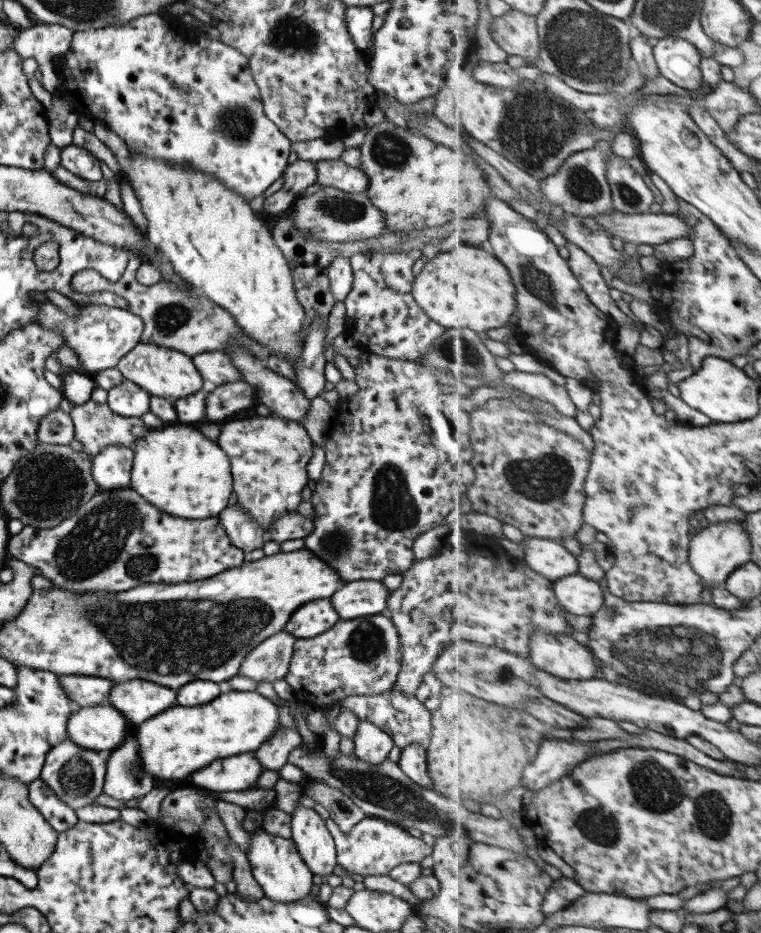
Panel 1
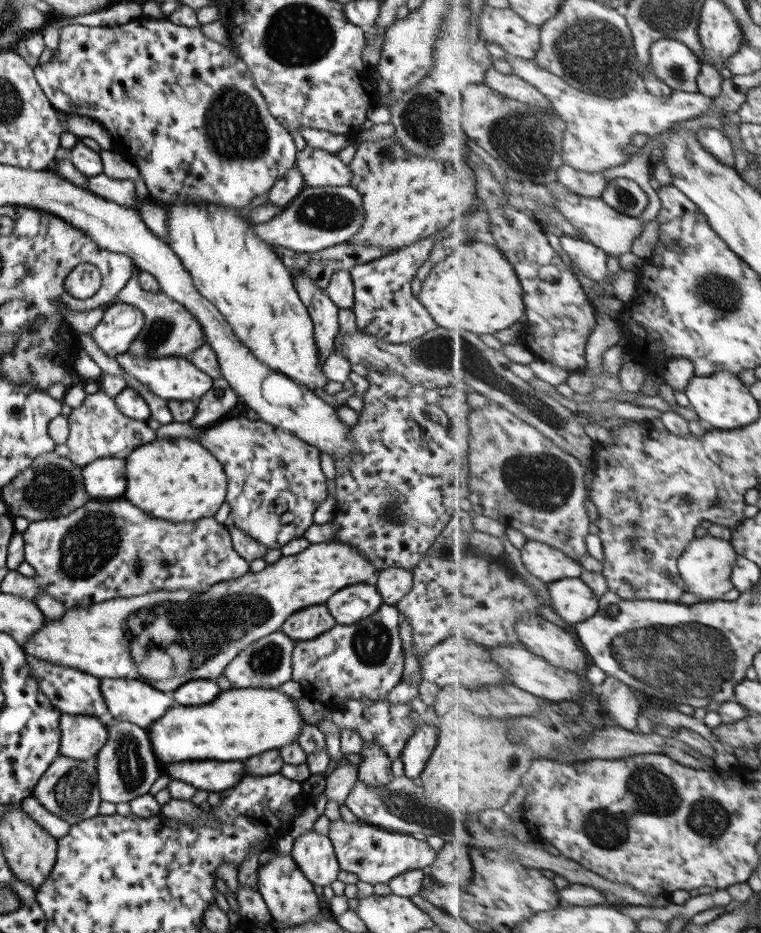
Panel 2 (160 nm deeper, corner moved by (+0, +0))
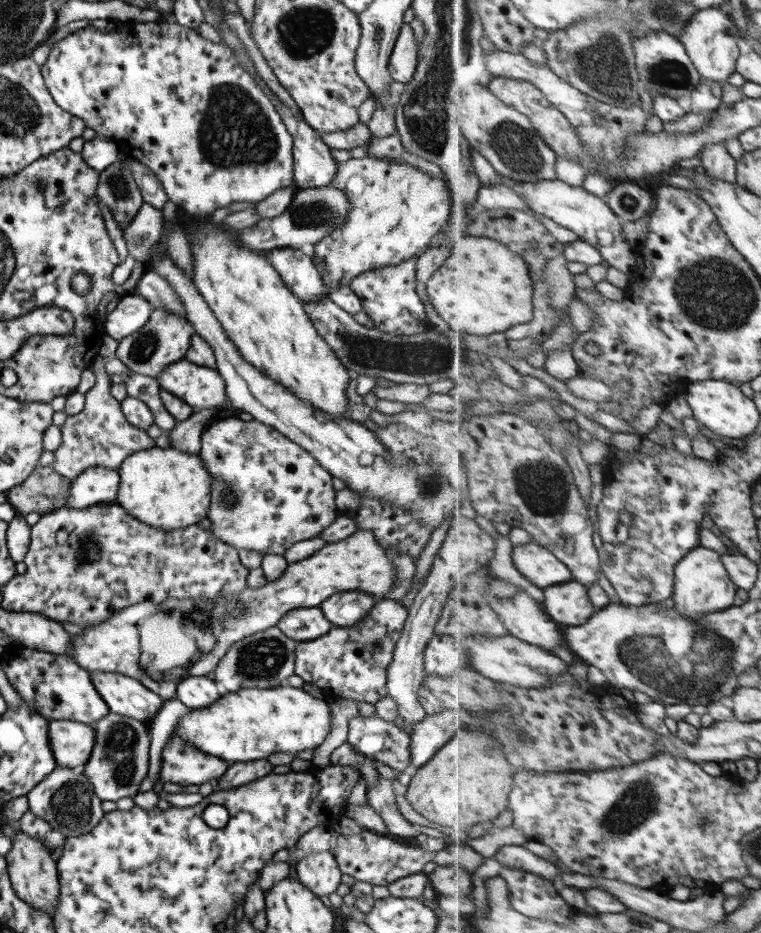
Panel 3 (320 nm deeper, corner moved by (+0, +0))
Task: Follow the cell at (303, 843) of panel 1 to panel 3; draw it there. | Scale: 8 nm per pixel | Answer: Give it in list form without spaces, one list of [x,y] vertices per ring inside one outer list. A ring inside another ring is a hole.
[[[312,853],[294,865],[297,880],[317,898],[328,897],[339,886],[341,871],[332,853]]]

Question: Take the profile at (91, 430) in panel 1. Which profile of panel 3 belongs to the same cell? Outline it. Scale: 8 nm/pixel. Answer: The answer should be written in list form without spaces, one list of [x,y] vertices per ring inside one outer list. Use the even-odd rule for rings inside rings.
[[[95,357],[90,368],[96,376],[95,384],[86,392],[81,412],[71,417],[67,415],[65,423],[60,426],[61,442],[53,451],[53,461],[50,463],[59,476],[69,480],[73,480],[86,468],[95,466],[117,470],[129,455],[154,446],[154,439],[145,430],[125,421],[120,402],[110,395],[110,375],[103,369],[103,358]]]

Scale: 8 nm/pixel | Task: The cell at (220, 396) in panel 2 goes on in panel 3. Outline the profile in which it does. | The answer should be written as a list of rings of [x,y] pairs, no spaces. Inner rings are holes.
[[[219,407],[195,410],[186,420],[177,422],[167,432],[169,446],[181,452],[197,454],[200,448],[201,433],[219,410]]]

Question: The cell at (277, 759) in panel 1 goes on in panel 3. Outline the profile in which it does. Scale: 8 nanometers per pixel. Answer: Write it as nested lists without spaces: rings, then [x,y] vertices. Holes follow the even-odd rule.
[[[265,759],[237,762],[237,764],[229,766],[221,778],[214,783],[213,793],[239,787],[251,780],[258,780],[262,776],[272,773],[272,768],[265,762]]]

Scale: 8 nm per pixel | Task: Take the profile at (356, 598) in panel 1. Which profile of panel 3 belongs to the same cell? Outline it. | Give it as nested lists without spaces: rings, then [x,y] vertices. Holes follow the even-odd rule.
[[[341,592],[321,602],[319,608],[327,622],[333,624],[333,627],[348,627],[367,615],[375,602],[376,599],[370,594]]]

